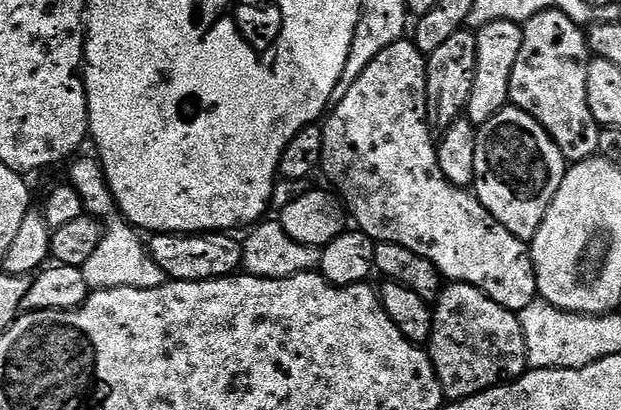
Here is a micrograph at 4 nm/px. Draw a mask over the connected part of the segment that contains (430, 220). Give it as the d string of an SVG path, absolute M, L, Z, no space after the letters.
M404 39L385 47L385 51L381 51L381 55L377 55L377 59L373 59L373 63L369 63L369 67L365 67L365 71L361 71L361 79L357 79L357 83L353 83L353 87L349 87L345 99L341 99L341 103L337 103L326 114L325 120L322 122L323 164L321 173L331 180L332 186L330 185L330 188L341 198L350 220L352 217L359 224L356 226L362 232L368 233L372 241L376 243L388 241L389 243L397 243L401 247L409 247L409 251L417 251L417 255L429 259L429 263L433 263L433 267L437 267L439 274L448 282L477 287L485 295L489 295L489 299L493 299L493 303L501 303L501 307L519 314L522 309L529 307L529 303L533 303L537 299L535 264L531 258L530 244L517 239L517 235L513 235L505 227L501 227L501 223L497 223L497 219L493 219L493 215L482 205L474 192L459 189L453 183L449 183L449 179L445 179L445 174L441 172L441 163L437 163L436 138L433 136L432 129L427 126L426 82L427 57L415 46L414 40Z

